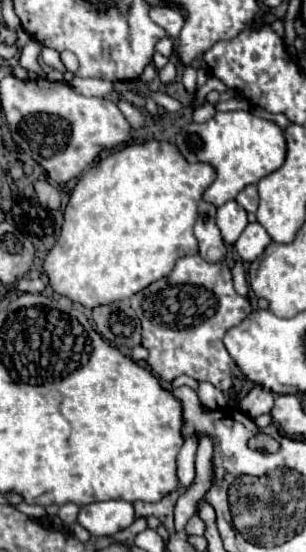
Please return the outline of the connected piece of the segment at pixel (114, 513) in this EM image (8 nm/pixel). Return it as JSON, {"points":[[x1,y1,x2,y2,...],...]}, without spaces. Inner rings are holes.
{"points":[[107,500,81,506,79,524,91,532,91,536,113,536,119,530,135,522,135,508,125,500]]}

